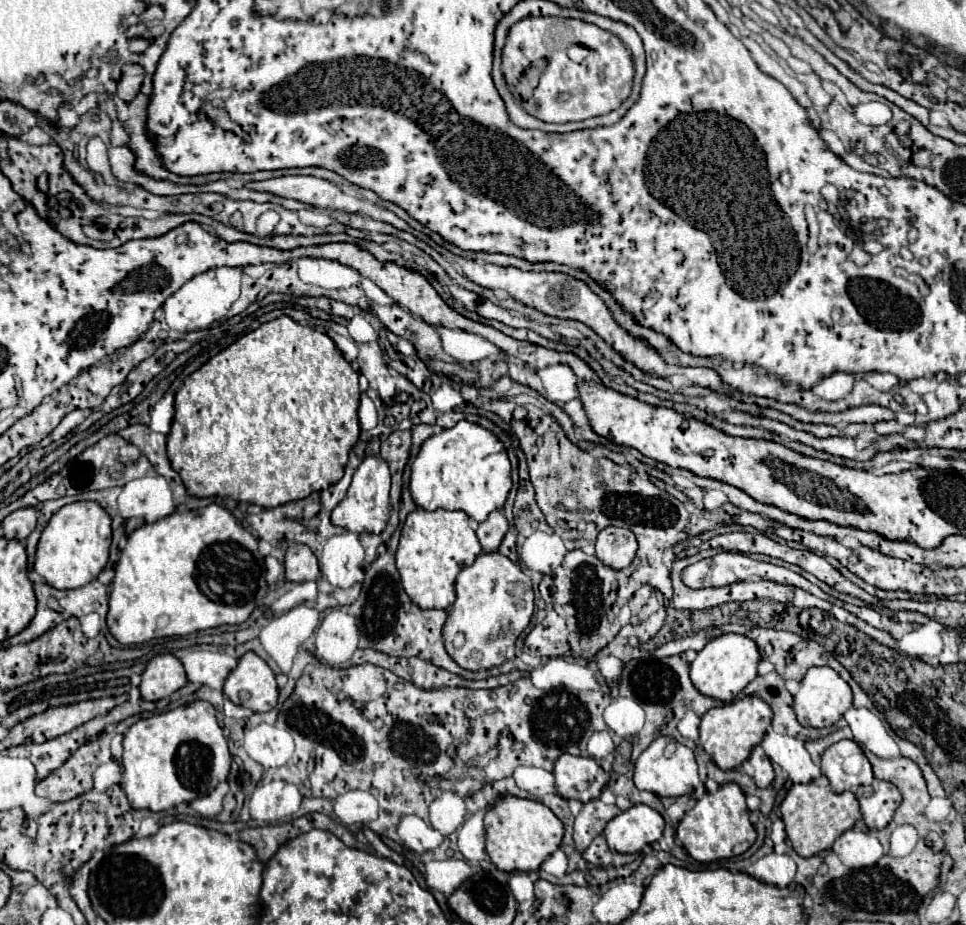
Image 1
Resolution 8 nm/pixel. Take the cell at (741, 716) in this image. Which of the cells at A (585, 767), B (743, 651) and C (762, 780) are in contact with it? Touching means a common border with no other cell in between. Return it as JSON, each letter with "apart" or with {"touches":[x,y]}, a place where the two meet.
{"A":"apart","B":{"touches":[733,700]},"C":{"touches":[751,752]}}

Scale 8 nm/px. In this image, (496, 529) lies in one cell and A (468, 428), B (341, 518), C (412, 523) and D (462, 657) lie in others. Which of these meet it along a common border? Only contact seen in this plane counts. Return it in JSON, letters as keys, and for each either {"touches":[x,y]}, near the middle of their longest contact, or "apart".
{"A":{"touches":[488,515]},"B":"apart","C":{"touches":[477,539]},"D":{"touches":[489,552]}}

